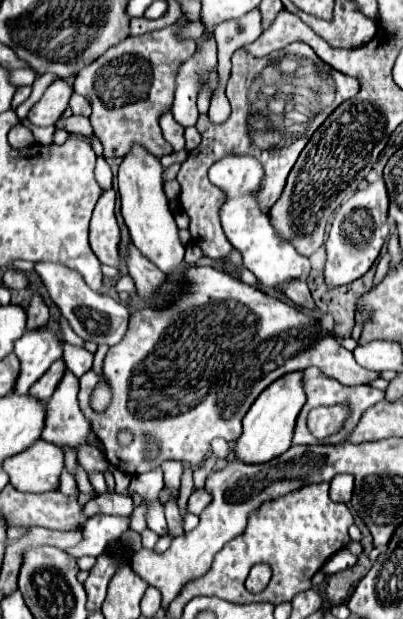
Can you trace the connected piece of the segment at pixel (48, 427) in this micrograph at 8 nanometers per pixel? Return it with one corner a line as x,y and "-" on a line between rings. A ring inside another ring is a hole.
65,368
59,388
55,388
51,400
47,402
47,422
41,436
57,446
65,444
75,452
81,444
85,444
85,436
91,432
91,426
79,408
77,392
79,378

